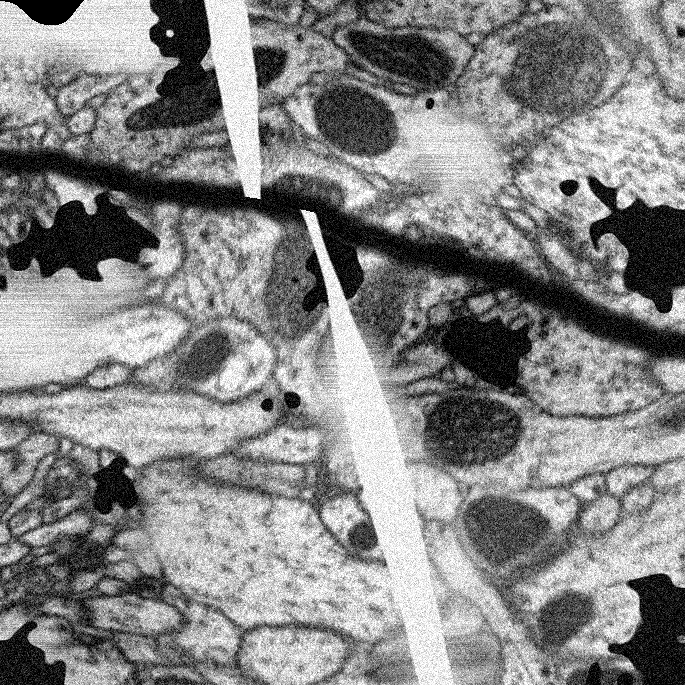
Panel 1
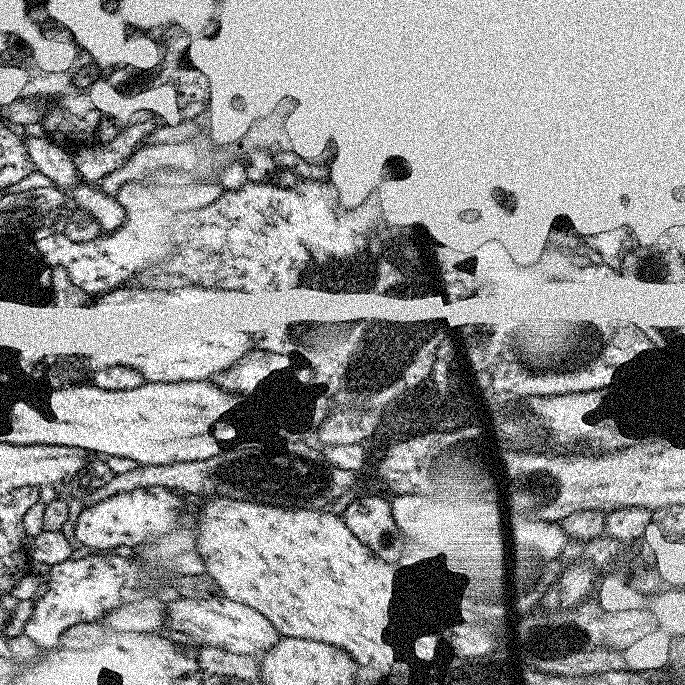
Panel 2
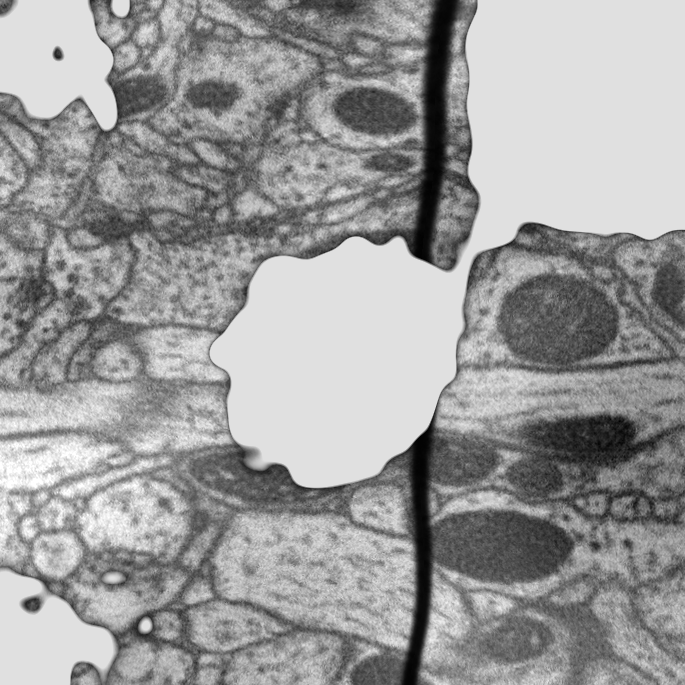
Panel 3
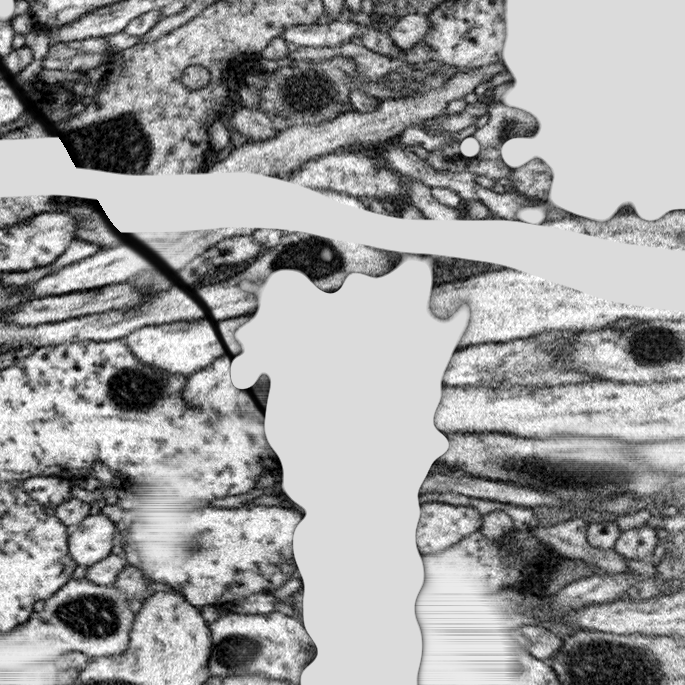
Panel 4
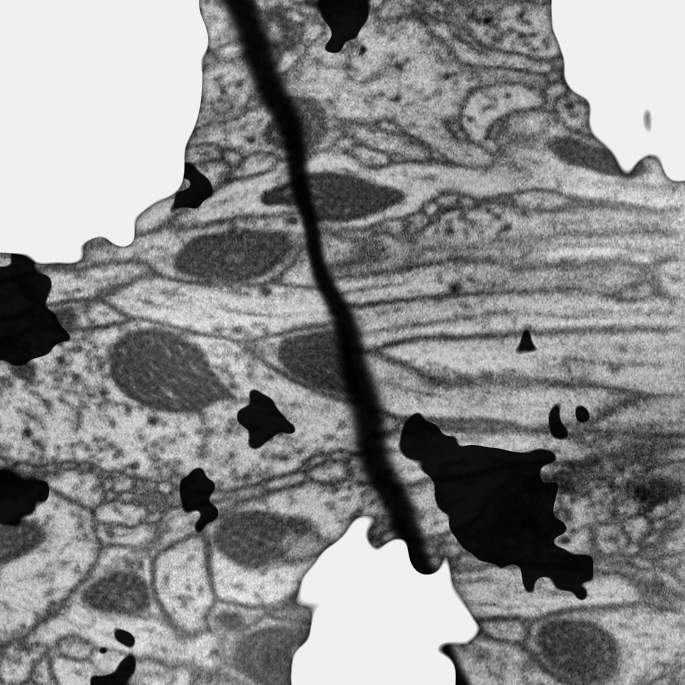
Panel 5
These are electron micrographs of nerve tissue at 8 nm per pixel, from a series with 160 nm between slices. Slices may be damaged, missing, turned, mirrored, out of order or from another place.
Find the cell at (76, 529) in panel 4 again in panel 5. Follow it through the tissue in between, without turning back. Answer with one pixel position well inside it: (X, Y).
(113, 512)

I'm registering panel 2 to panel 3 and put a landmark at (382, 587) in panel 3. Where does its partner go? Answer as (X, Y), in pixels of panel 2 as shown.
(365, 611)

